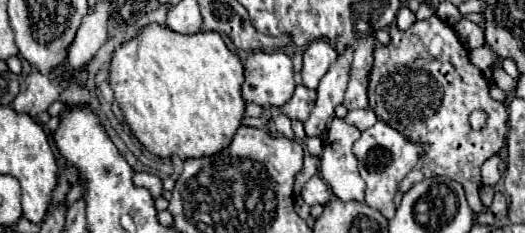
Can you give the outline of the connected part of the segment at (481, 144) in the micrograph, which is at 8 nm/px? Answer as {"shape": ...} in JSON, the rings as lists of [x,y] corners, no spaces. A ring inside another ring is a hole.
{"shape":[[[437,16],[415,22],[407,30],[389,26],[389,36],[389,44],[375,46],[373,50],[373,68],[367,88],[369,108],[377,114],[377,120],[385,122],[407,140],[427,146],[427,152],[419,156],[413,170],[401,180],[399,192],[405,194],[413,184],[425,178],[447,176],[461,182],[471,210],[479,214],[483,210],[479,198],[481,164],[497,156],[505,146],[507,106],[489,96],[489,84],[481,70],[469,62],[469,54],[455,30]],[[473,110],[481,110],[487,116],[481,130],[473,130],[469,124]]]}

